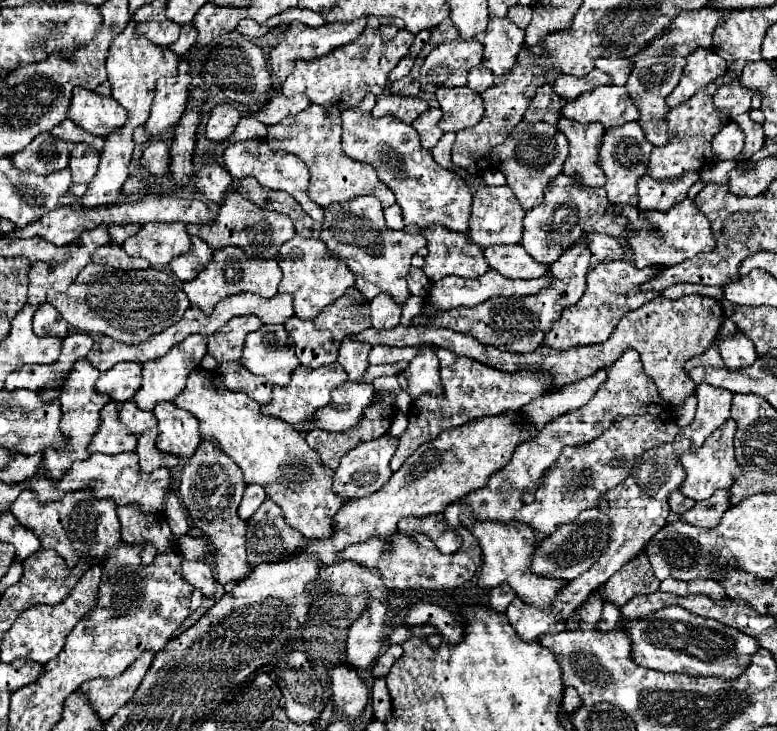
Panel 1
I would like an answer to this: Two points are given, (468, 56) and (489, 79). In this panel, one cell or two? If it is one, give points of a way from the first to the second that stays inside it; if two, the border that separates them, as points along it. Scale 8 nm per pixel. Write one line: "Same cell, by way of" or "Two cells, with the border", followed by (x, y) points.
Two cells, with the border (466, 85), (469, 70), (471, 70), (471, 68), (474, 68), (475, 66), (478, 66), (482, 61)

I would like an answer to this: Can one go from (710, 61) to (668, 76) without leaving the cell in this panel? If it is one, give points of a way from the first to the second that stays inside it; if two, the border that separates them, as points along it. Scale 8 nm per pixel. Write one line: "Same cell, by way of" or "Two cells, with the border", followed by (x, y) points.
Two cells, with the border (669, 109), (666, 99), (680, 82), (682, 69), (684, 69), (683, 62)

